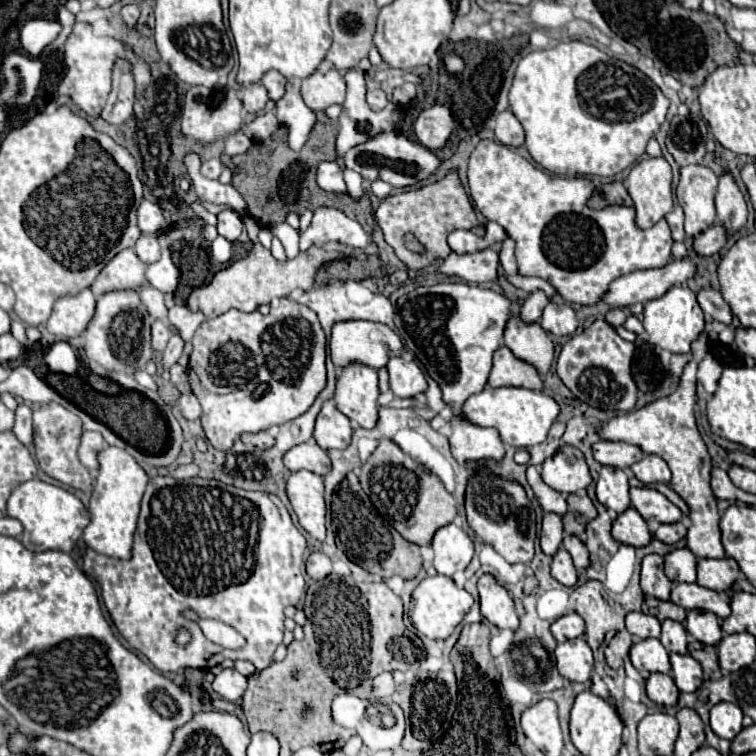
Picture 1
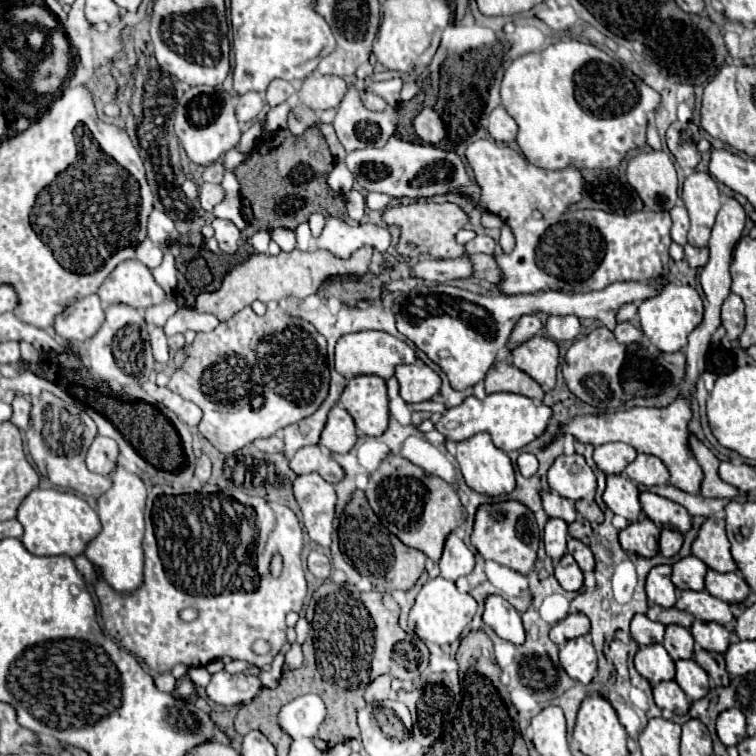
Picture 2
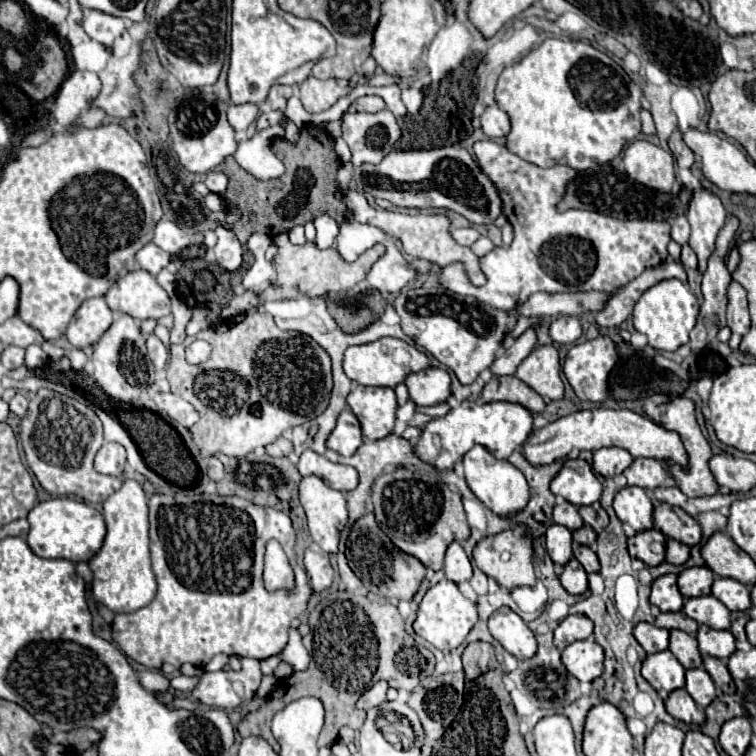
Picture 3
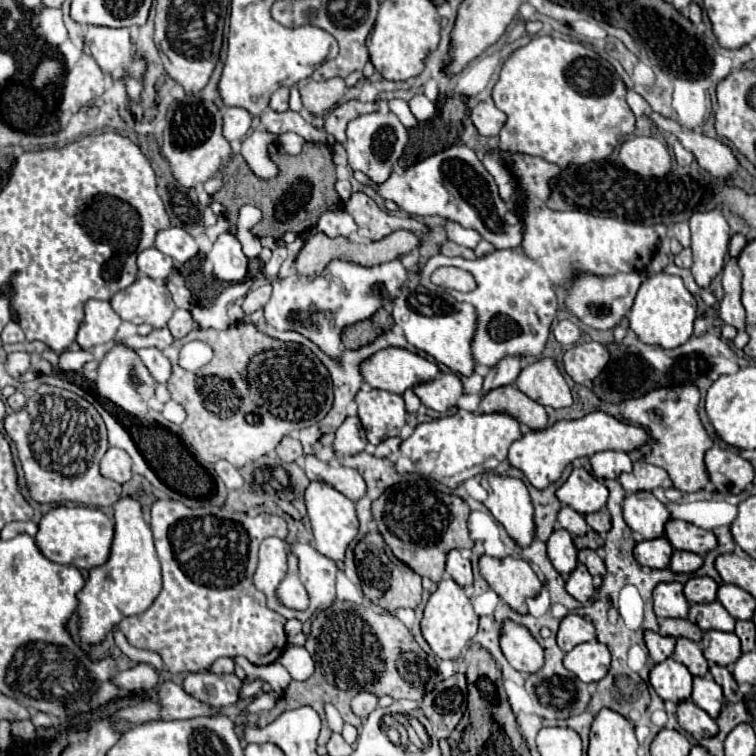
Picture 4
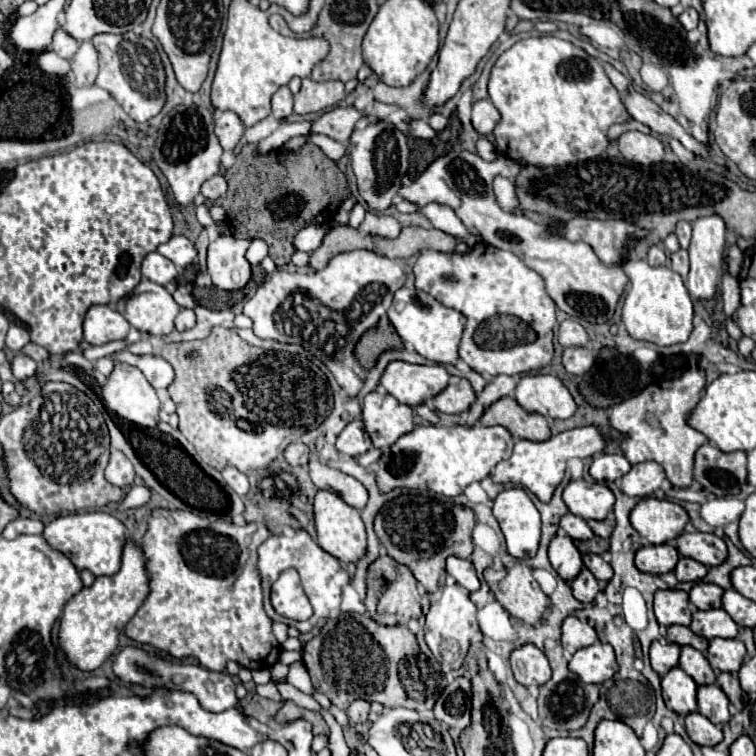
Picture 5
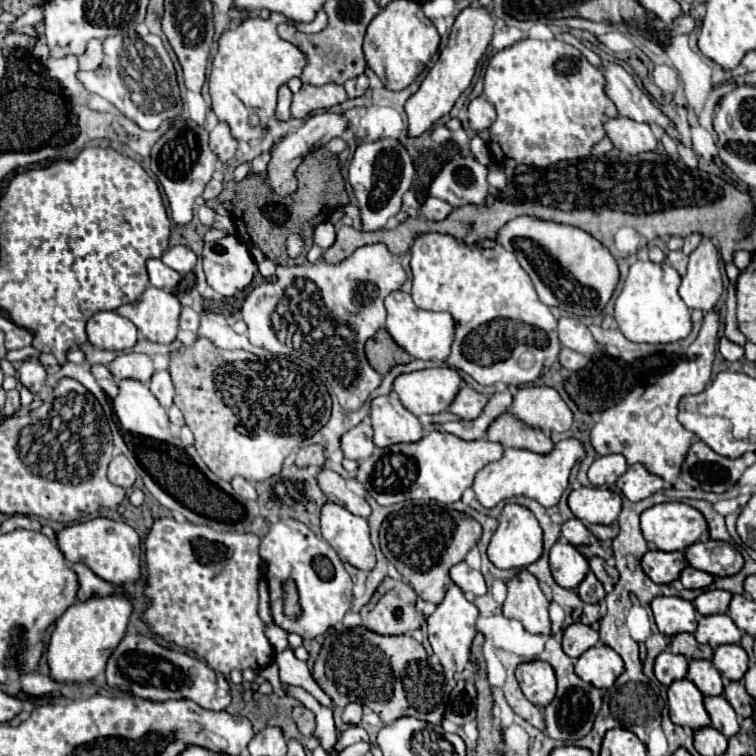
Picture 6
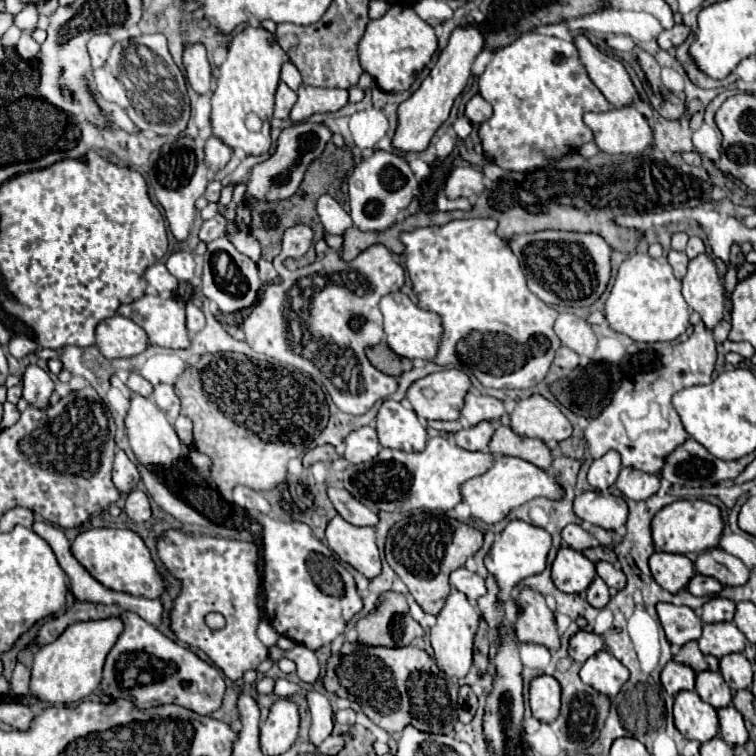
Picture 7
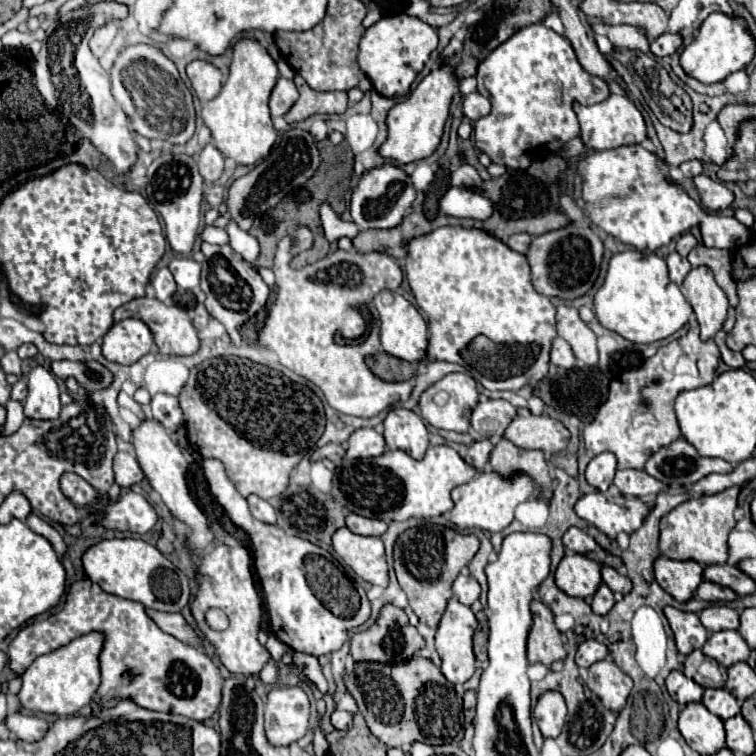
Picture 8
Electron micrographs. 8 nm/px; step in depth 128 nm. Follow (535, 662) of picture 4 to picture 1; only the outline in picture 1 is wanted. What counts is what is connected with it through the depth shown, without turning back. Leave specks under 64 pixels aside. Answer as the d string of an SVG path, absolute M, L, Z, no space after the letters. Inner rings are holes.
M490 574L480 576L478 580L478 592L480 592L480 608L482 616L492 622L494 626L516 630L518 628L518 616L514 610L514 602L504 586L500 586Z

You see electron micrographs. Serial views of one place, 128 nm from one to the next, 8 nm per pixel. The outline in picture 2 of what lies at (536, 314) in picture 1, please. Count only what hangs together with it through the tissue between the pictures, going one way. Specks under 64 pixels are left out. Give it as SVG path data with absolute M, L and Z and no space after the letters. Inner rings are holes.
M536 314L522 316L522 318L518 320L516 328L512 330L510 342L506 344L506 352L508 352L508 356L510 356L510 352L512 352L514 348L518 348L520 344L524 344L524 342L528 342L530 338L534 338L540 330L542 330L542 326L540 326L540 318L538 318Z

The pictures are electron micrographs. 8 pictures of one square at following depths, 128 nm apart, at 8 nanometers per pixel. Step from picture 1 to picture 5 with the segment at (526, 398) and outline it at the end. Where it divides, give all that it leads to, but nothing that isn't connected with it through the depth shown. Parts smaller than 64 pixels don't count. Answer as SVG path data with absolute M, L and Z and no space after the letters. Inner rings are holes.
M416 426L410 434L382 450L382 456L372 470L382 494L396 488L408 488L454 498L460 496L468 484L486 478L498 462L510 458L512 446L514 438L502 426Z

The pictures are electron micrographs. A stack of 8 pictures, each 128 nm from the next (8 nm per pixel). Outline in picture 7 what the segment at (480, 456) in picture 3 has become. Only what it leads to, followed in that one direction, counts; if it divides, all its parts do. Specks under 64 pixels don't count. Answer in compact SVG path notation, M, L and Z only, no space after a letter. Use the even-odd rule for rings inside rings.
M522 520L508 522L504 532L494 540L490 554L484 558L486 570L494 576L496 584L498 584L498 602L500 604L504 604L504 606L514 604L516 600L512 598L512 592L518 588L518 584L528 576L536 576L536 574L544 572L550 546L552 546L552 538L544 528L532 526Z

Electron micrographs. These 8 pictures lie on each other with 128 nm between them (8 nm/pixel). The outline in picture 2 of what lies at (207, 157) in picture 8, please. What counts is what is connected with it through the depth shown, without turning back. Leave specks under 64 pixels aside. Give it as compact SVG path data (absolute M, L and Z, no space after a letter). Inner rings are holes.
M250 92L250 94L238 96L236 102L234 102L234 110L236 110L238 122L250 122L250 120L254 120L260 114L262 106L264 106L262 94Z

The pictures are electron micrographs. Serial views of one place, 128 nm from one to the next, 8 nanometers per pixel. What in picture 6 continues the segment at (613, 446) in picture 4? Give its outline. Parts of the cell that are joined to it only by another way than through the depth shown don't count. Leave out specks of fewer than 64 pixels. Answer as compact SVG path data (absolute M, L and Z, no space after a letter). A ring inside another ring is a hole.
M568 438L568 440L558 442L554 446L554 450L546 456L528 452L528 450L506 448L504 456L498 462L486 464L476 474L472 490L476 494L476 500L484 508L494 508L500 502L510 500L512 496L526 496L526 498L532 498L532 500L540 502L542 506L556 506L560 496L568 488L568 476L570 476L572 466L584 456L586 456L586 452L576 438Z

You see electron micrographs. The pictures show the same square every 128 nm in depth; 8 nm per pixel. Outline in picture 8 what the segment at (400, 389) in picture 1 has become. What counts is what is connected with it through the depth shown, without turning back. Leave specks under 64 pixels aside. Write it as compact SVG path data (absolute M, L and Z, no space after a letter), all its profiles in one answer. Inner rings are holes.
M480 400L472 412L470 422L478 434L490 438L494 434L502 436L514 416L516 408L506 400Z

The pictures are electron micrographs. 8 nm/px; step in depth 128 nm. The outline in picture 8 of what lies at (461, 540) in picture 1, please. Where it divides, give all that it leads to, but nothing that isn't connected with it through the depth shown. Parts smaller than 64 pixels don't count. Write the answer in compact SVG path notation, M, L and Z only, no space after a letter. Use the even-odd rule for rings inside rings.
M460 574L460 576L454 580L452 594L454 594L454 598L456 598L458 602L462 602L464 606L472 606L472 604L478 600L478 596L480 596L480 586L478 586L478 582L474 582L472 576L462 576L462 574Z

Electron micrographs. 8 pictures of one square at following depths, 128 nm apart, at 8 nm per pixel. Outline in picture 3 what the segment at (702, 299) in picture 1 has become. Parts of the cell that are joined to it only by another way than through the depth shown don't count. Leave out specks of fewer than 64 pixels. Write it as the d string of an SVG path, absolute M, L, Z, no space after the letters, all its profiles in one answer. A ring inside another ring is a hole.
M730 282L728 286L728 326L732 330L732 338L730 338L730 348L738 348L742 336L750 330L750 316L748 316L748 302L746 302L746 290L738 284L738 282Z

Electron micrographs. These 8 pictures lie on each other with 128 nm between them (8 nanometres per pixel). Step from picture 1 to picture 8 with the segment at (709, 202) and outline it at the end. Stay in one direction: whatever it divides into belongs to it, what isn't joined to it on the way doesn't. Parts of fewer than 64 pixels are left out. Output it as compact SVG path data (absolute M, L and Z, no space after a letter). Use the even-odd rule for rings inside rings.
M706 266L692 268L684 280L684 296L694 308L700 324L700 338L710 340L728 318L728 300L724 290L714 282L714 274Z

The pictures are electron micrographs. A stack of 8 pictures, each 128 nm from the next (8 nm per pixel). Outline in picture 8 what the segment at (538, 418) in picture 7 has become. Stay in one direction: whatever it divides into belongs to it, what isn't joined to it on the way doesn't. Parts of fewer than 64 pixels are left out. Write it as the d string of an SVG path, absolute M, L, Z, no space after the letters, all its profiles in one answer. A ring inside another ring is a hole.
M518 410L518 418L506 428L504 438L522 450L560 454L568 446L570 432L550 416L534 416L528 410Z

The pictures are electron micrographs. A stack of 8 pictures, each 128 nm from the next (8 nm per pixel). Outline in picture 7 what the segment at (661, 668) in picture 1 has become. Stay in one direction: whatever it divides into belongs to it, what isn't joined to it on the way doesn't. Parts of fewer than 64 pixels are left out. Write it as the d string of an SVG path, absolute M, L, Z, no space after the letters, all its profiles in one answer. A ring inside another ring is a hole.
M696 692L676 694L674 722L684 738L698 740L700 744L712 740L718 734L716 710L710 704L702 702Z

